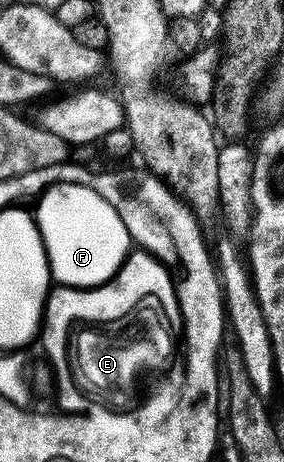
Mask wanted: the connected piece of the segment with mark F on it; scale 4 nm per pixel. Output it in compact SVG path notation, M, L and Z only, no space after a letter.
M52 189L40 217L44 217L44 230L39 237L48 237L45 246L52 249L52 265L56 265L56 277L64 277L64 287L76 281L100 281L112 269L120 269L124 229L120 229L116 213L96 193L88 193L88 189Z

